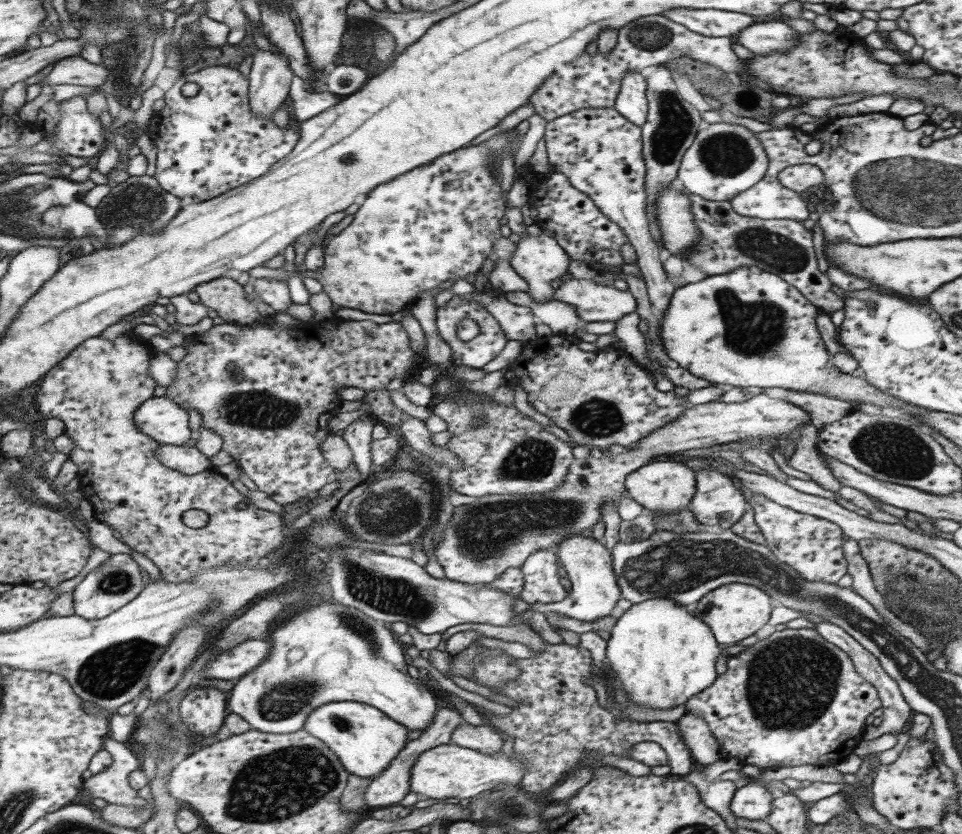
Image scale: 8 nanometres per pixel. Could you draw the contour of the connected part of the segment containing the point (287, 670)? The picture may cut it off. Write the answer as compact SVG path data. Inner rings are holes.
M329 596L316 597L303 604L302 608L294 608L290 617L280 622L274 629L273 636L270 636L272 651L267 660L238 679L232 689L228 706L232 712L243 716L252 725L252 729L273 734L289 734L303 729L308 723L309 715L316 708L327 703L354 700L380 709L389 719L409 731L422 732L431 725L438 705L432 689L423 681L409 677L401 645L393 639L392 632L383 623L373 620L373 617L356 608L339 604Z

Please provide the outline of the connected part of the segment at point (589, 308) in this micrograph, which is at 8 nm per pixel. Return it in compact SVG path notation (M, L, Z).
M572 277L554 288L552 298L573 306L577 316L586 322L619 320L636 310L633 295L614 286L600 285L590 280Z

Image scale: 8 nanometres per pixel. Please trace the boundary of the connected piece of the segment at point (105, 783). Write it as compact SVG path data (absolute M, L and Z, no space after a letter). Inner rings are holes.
M112 736L105 738L104 748L112 753L114 763L101 774L95 774L91 781L86 780L86 789L93 793L94 798L102 798L111 804L148 804L148 795L135 790L129 780L130 774L141 768L141 756L131 751L129 744L117 742Z

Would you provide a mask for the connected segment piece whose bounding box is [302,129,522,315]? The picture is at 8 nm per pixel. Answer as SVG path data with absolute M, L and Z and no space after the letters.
M506 129L502 132L497 132L493 137L485 140L479 144L470 147L463 147L456 151L448 152L441 155L439 158L432 160L430 163L421 165L420 167L409 170L405 174L397 176L388 183L380 184L375 190L371 191L369 195L363 198L359 203L360 207L357 209L354 219L351 220L347 227L341 229L335 236L328 236L324 241L324 257L325 266L319 272L305 271L303 277L309 277L317 280L322 286L327 296L331 299L332 304L336 304L341 308L355 308L367 314L388 314L396 313L402 310L405 304L411 304L416 300L420 292L429 292L432 288L445 287L452 284L459 278L464 278L467 274L477 273L484 264L484 258L491 253L493 243L500 237L499 220L504 216L504 196L499 188L499 182L492 175L492 170L496 168L496 164L502 160L501 150L510 148L514 152L518 149L518 144L521 142L522 136L516 135L513 129Z

